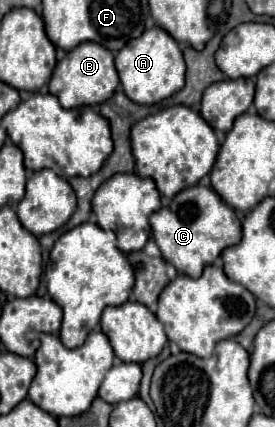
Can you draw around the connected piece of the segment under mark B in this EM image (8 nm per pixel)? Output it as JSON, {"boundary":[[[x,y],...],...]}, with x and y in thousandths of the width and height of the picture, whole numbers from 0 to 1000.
{"boundary":[[[305,98],[255,117],[204,155],[182,187],[182,220],[196,220],[225,253],[284,253],[284,248],[356,248],[407,230],[429,201],[429,173],[415,159],[415,136],[400,117],[364,103]]]}

